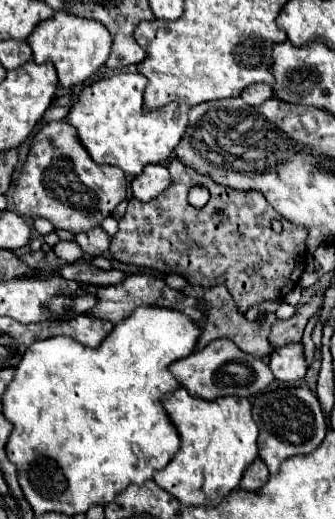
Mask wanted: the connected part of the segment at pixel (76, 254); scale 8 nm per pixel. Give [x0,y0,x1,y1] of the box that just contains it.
[53,240,83,264]

